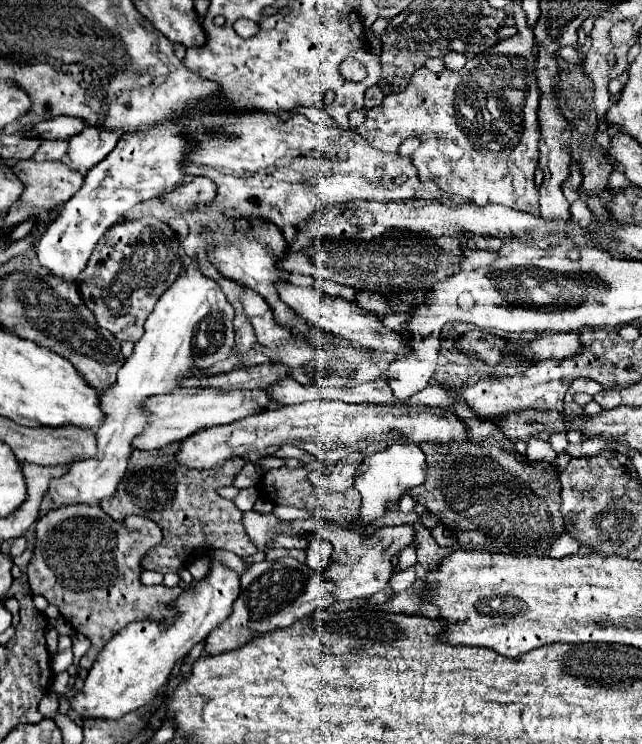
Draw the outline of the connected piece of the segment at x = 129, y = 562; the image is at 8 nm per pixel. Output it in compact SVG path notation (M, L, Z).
M99 505L57 507L45 513L37 521L37 541L35 541L33 559L29 561L27 567L27 579L35 595L43 595L49 603L57 605L61 609L61 615L69 621L69 625L91 641L91 647L79 661L81 669L89 671L97 653L103 649L105 641L113 637L119 629L129 625L131 621L139 621L139 619L161 621L175 615L171 603L183 591L181 587L163 587L163 585L145 587L139 583L139 573L141 573L139 563L143 555L157 543L161 543L161 529L157 527L157 523L141 515L129 515L125 521L117 523Z

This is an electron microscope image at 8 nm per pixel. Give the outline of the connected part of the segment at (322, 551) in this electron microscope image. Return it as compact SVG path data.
M323 537L319 539L312 539L306 548L306 561L305 563L309 565L311 569L315 571L325 571L329 565L331 565L331 543Z

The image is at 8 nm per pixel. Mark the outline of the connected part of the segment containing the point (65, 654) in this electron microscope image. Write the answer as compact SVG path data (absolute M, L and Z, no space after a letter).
M65 649L65 651L59 651L57 655L53 655L51 667L53 667L53 671L67 671L67 667L71 663L73 663L73 651Z

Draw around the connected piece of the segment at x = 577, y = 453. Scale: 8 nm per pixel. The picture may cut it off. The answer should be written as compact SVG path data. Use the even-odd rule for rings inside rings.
M589 437L589 441L581 441L579 445L567 445L565 453L573 459L577 457L593 457L599 455L603 449L609 449L609 445L605 445L605 441L597 441L597 437Z

